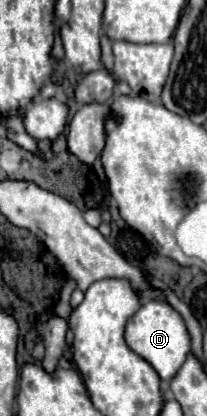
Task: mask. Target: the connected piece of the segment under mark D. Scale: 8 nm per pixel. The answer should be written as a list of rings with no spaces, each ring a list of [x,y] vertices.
[[[146,300],[142,302],[140,310],[128,320],[126,324],[126,344],[142,356],[146,362],[152,364],[152,368],[158,372],[160,380],[170,380],[180,366],[186,360],[186,354],[190,352],[190,336],[184,326],[184,320],[180,314],[166,302],[158,300]]]

